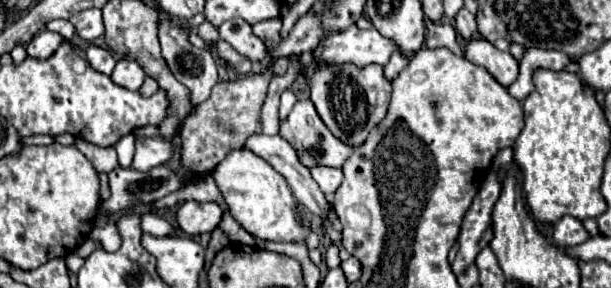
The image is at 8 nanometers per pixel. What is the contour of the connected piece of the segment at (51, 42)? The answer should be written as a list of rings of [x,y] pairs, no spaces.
[[[41,30],[27,44],[27,56],[35,58],[35,60],[47,60],[49,56],[53,56],[57,52],[57,48],[61,46],[61,42],[63,42],[61,34],[49,32],[49,30]]]

